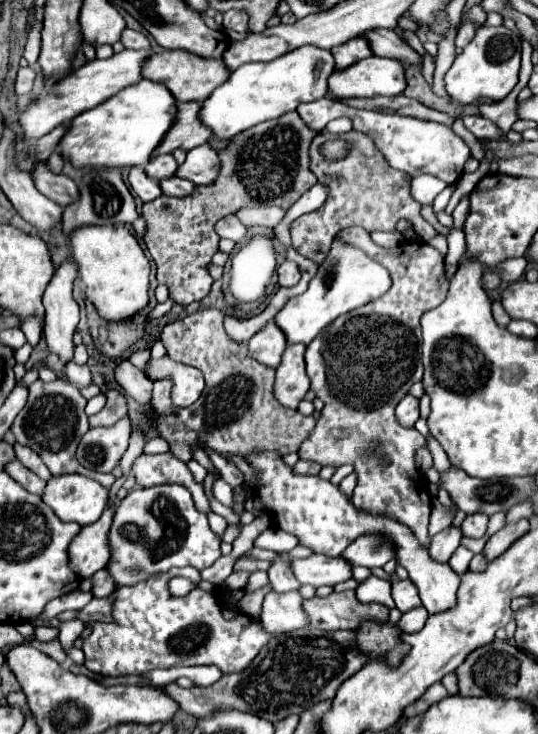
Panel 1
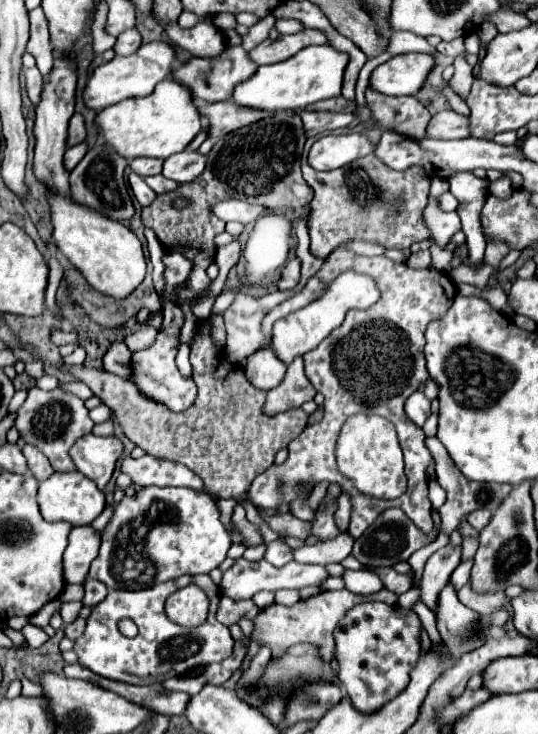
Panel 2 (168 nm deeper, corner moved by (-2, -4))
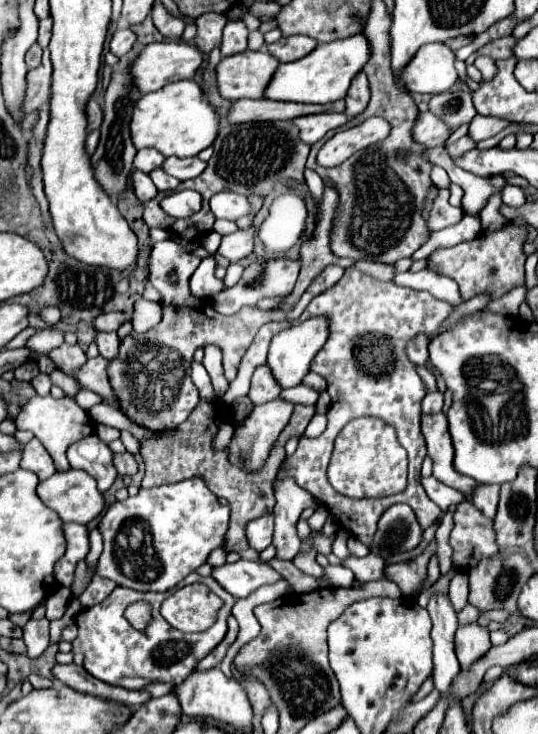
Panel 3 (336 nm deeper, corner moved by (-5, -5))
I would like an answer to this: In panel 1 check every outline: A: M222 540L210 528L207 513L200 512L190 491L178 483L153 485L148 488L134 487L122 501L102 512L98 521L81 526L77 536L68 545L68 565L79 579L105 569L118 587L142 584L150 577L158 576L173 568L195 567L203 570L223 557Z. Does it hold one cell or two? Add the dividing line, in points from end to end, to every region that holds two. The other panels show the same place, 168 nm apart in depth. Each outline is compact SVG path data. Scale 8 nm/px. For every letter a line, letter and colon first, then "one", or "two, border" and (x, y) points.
A: two, border (114, 507), (113, 517), (110, 521), (106, 538), (109, 559), (106, 562), (105, 568)

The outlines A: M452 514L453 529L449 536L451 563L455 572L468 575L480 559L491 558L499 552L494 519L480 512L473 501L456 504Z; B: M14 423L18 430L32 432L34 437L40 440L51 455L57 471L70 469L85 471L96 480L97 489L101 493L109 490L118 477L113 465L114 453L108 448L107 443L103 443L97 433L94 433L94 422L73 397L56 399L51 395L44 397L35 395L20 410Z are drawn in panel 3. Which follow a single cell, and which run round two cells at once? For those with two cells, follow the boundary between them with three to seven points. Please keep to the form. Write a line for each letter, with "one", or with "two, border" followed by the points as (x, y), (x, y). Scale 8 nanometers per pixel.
A: one
B: two, border (93, 433), (78, 439), (66, 451), (67, 461), (71, 468)

